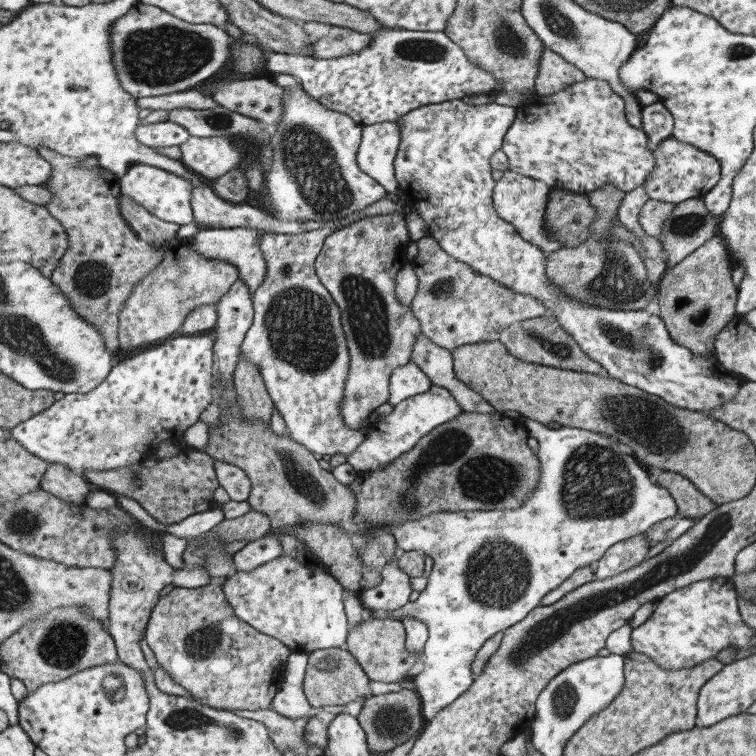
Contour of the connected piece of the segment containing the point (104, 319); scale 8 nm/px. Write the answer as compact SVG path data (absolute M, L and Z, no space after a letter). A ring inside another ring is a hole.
M37 147L36 151L52 166L50 177L43 184L52 192L52 199L43 206L61 223L68 240L67 250L62 254L49 279L68 300L76 314L101 335L105 350L113 354L118 348L118 314L123 308L123 302L129 296L133 285L153 270L153 267L162 259L162 249L137 238L120 215L119 178L115 174L99 166L82 168L80 166L82 157L61 156L47 147Z

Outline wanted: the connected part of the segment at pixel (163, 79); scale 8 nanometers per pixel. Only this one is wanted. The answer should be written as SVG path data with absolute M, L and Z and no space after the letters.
M137 1L108 28L109 51L121 88L132 97L154 97L183 92L213 76L229 61L230 36L207 23L191 24L167 11Z

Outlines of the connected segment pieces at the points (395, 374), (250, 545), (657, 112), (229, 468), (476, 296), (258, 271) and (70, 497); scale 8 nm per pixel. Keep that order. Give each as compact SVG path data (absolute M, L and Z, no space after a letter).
M411 360L394 368L389 380L389 397L386 404L391 406L411 396L422 394L432 386L429 377Z
M265 536L249 541L240 550L232 554L236 571L250 571L256 566L280 556L282 548L275 536Z
M658 101L640 107L641 130L646 134L648 142L660 143L672 134L672 116Z
M213 461L213 468L218 486L227 492L230 501L245 502L250 494L249 477L237 466L231 464Z
M431 235L418 238L415 244L417 253L410 263L417 277L417 286L409 309L419 321L421 334L433 344L451 351L462 344L497 341L500 332L511 323L547 314L546 308L531 295L516 293L514 290L492 281L491 278L475 272L468 264L451 258L441 250L438 242Z
M228 228L229 234L221 234L221 258L235 266L238 272L238 280L243 281L250 293L261 284L266 274L266 264L259 250L258 236L265 233L264 230L255 230L254 228Z
M48 464L39 489L47 491L70 505L81 505L89 492L87 481L61 464Z

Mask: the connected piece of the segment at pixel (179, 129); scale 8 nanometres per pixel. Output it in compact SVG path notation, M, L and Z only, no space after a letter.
M169 121L137 124L134 130L137 142L149 148L179 146L188 136L187 130L182 126Z

